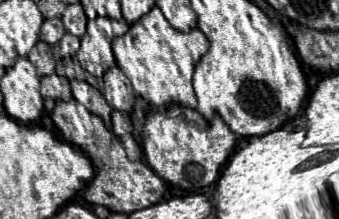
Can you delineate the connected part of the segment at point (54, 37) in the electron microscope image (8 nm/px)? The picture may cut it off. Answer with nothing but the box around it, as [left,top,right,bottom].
[40,18,64,44]

